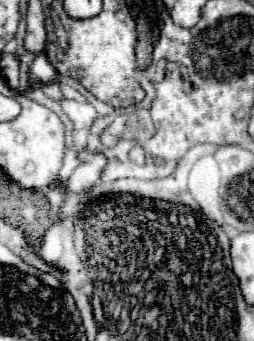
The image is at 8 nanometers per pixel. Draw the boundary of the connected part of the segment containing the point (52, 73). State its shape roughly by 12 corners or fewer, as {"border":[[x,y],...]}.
{"border":[[36,54],[28,70],[28,86],[46,86],[58,80],[46,54]]}

